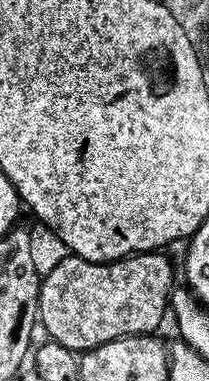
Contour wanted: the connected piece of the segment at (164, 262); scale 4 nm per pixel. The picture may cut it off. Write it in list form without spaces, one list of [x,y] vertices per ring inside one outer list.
[[[141,251],[139,255],[127,255],[125,259],[113,259],[111,263],[91,263],[69,254],[68,259],[56,263],[40,281],[40,313],[38,323],[48,330],[47,338],[66,349],[83,353],[93,351],[106,341],[114,341],[127,335],[151,335],[156,326],[170,311],[170,300],[174,290],[172,263],[167,254],[160,251]]]

